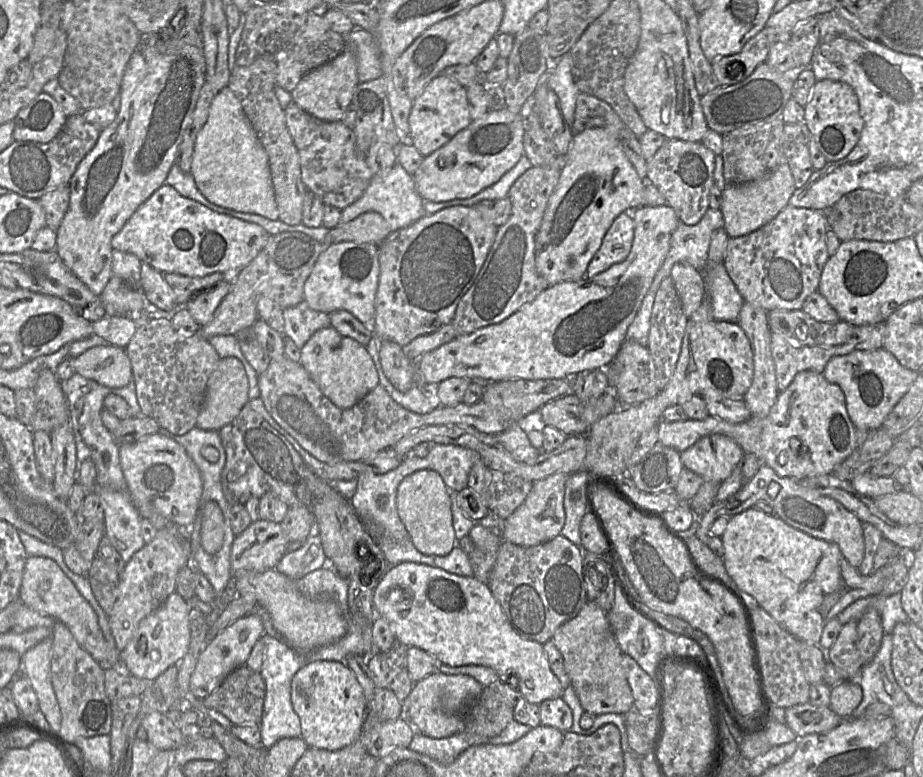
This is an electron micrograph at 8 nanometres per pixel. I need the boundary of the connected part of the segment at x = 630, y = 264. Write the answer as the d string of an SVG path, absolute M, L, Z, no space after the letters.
M669 205L641 206L631 213L634 237L630 253L624 261L613 264L590 279L548 286L503 321L469 334L457 335L452 341L424 353L415 363L424 384L440 383L450 377L468 380L484 378L491 382L509 379L572 378L584 370L605 369L626 339L627 328L635 318L658 269L664 262L670 248L671 235L680 223Z

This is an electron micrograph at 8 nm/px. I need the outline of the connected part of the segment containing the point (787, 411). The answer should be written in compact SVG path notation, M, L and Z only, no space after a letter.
M811 370L799 372L791 384L778 393L768 415L763 418L750 417L743 423L731 423L710 415L704 420L660 420L657 431L658 442L678 452L707 435L729 436L744 454L756 455L778 476L795 480L832 474L835 467L857 448L856 427L848 416L842 389L828 382L822 373Z

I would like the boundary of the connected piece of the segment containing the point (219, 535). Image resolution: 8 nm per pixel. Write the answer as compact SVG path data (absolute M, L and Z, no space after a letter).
M214 501L204 503L201 509L201 544L208 554L214 555L220 550L223 544L224 515L220 506Z

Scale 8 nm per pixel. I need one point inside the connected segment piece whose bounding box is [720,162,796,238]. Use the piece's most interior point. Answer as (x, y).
(746, 207)

